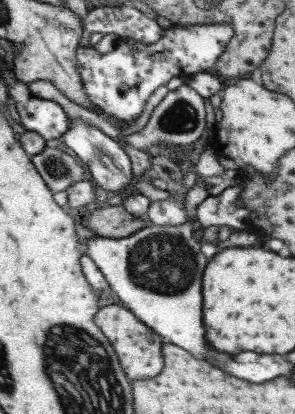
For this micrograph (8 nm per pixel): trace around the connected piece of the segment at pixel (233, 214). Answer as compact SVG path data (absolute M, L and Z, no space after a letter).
M238 184L229 186L217 196L207 197L198 207L196 221L199 221L202 228L227 225L231 229L243 229L249 209L239 207L235 203L240 198L241 190L242 187Z

